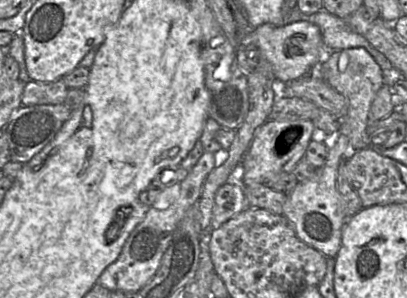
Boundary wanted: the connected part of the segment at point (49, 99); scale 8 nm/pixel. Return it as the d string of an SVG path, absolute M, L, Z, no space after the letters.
M63 79L53 82L29 81L22 94L23 106L63 104L69 88Z

